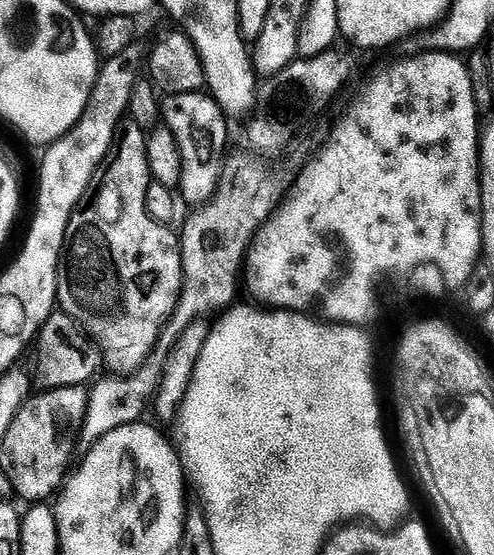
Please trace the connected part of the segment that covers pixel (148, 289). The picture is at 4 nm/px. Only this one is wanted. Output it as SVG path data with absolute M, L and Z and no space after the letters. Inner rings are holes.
M127 121L122 124L115 135L115 140L112 141L112 147L108 151L108 155L111 157L111 163L102 163L96 169L96 173L94 177L92 177L92 183L95 184L95 191L90 191L91 199L82 199L78 205L75 206L74 213L71 214L71 220L69 221L69 225L67 226L67 236L65 237L65 241L63 242L63 256L59 259L59 294L57 296L57 307L58 310L62 311L63 313L67 314L73 322L76 323L81 328L83 335L86 336L88 340L97 348L99 355L101 356L101 363L104 368L108 367L108 372L111 373L118 373L120 376L123 377L131 377L136 374L135 371L138 369L139 366L142 365L143 362L146 361L147 358L150 357L151 354L155 351L155 346L159 343L159 338L162 337L163 331L165 335L165 328L171 322L171 315L175 311L175 306L179 304L179 295L183 292L183 258L181 257L181 249L179 248L179 240L180 236L178 234L175 235L173 233L174 230L170 226L163 226L162 224L158 223L149 213L149 209L146 207L146 194L149 193L150 185L153 182L151 178L151 170L149 169L149 161L147 160L147 136L148 132L142 131L140 127L136 123ZM87 239L95 239L95 243L91 243L91 247L87 247Z

